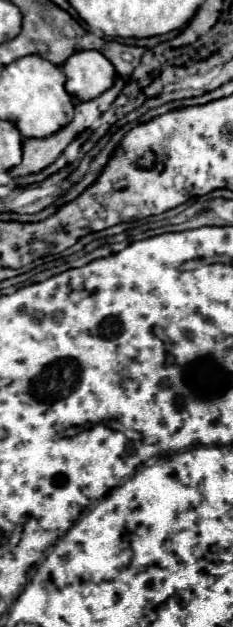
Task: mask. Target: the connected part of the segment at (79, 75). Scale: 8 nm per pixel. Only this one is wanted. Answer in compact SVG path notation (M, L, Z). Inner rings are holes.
M97 50L75 52L63 64L63 72L67 76L67 92L81 102L101 96L115 82L113 64Z

